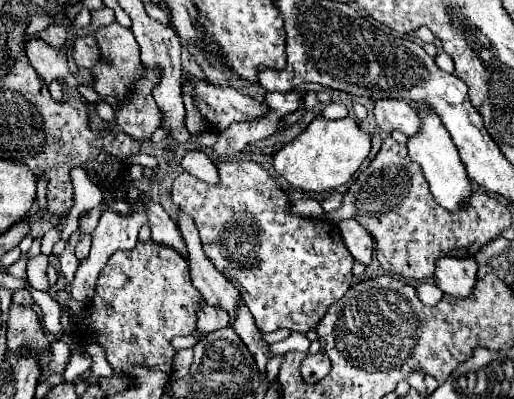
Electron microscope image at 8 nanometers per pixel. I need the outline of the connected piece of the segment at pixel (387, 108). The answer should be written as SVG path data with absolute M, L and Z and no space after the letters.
M380 99L374 109L376 123L386 131L402 131L408 137L416 137L420 133L420 117L410 103L402 99Z

